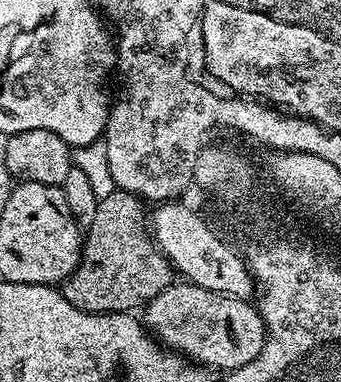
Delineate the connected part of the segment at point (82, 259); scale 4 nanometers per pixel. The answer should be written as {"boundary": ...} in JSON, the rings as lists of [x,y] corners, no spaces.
{"boundary":[[[116,190],[108,197],[99,198],[97,214],[83,236],[83,255],[79,257],[79,264],[73,270],[73,274],[61,285],[63,296],[69,298],[69,302],[73,302],[77,310],[134,313],[140,306],[146,306],[150,300],[157,298],[161,290],[165,290],[173,283],[171,263],[155,244],[149,227],[149,212],[143,208],[146,208],[144,201],[128,192]]]}

